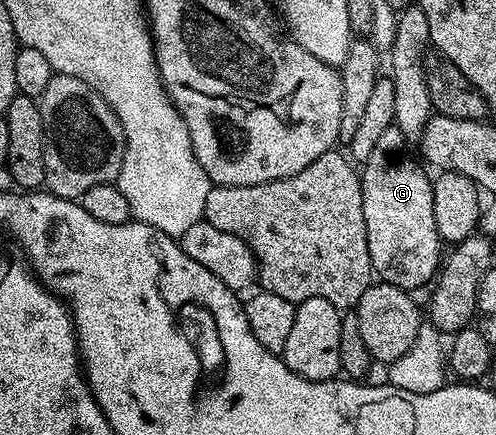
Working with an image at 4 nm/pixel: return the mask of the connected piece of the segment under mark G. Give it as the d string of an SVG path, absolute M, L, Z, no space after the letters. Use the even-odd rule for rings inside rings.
M397 127L382 131L378 143L374 143L374 151L370 151L370 159L363 162L360 178L362 215L366 219L366 239L370 247L373 274L380 281L390 283L394 287L415 291L425 288L437 276L442 265L442 242L438 235L438 227L434 223L433 178L427 177L420 170L421 162L416 162L408 154L404 142L406 136Z

